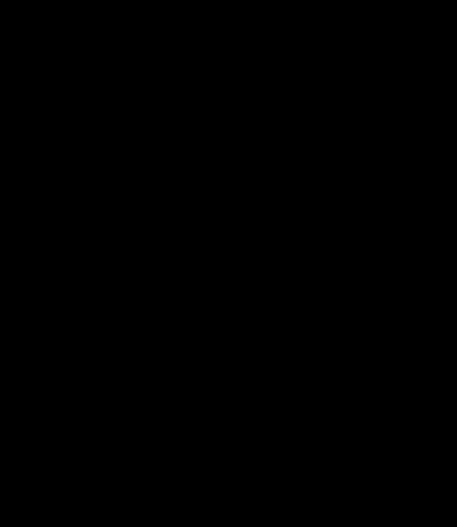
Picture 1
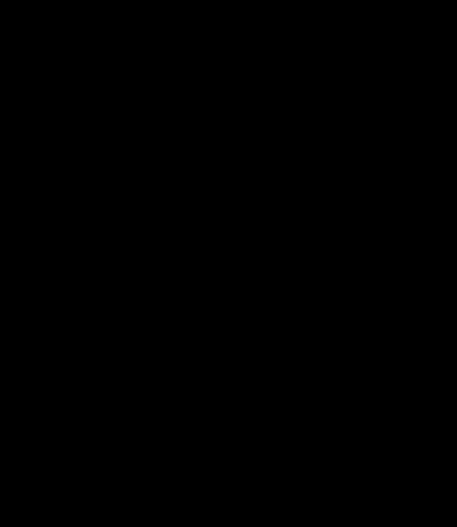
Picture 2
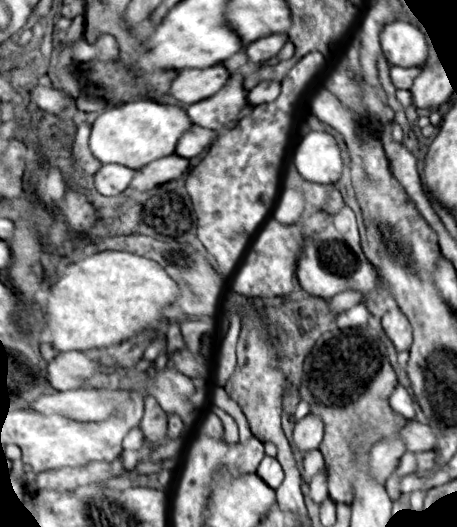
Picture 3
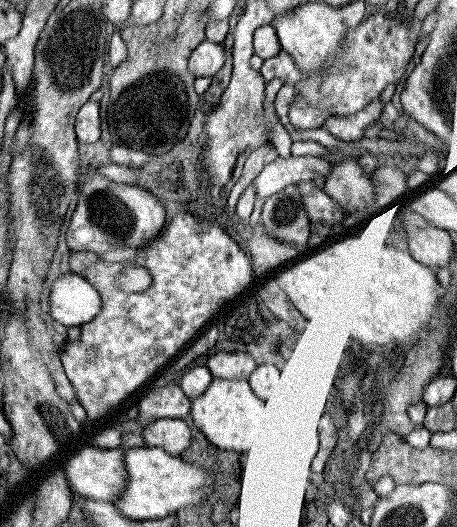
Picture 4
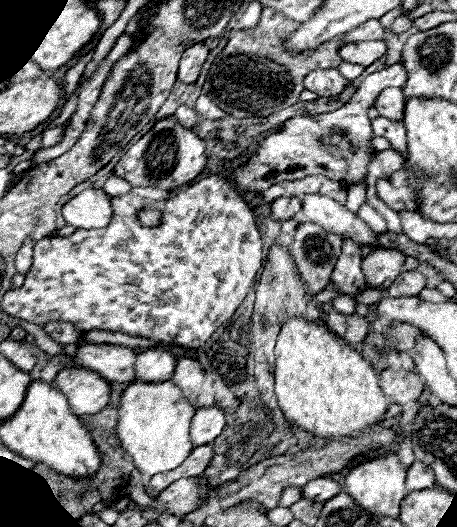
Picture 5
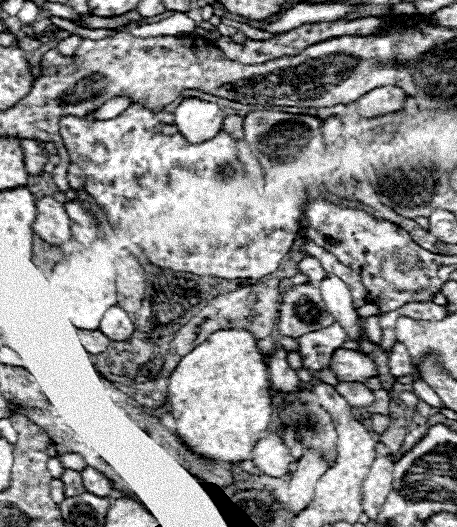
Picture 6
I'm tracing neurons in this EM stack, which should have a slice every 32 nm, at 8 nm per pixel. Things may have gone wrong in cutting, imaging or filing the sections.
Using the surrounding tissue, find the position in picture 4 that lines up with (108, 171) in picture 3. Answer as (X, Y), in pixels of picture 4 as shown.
(264, 391)

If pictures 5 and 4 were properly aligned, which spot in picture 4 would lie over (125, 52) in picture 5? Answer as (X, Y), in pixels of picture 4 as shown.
(16, 144)

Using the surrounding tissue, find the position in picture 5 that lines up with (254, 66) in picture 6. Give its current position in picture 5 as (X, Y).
(82, 139)

